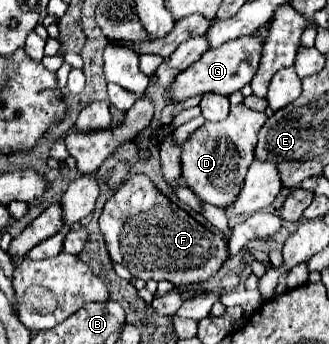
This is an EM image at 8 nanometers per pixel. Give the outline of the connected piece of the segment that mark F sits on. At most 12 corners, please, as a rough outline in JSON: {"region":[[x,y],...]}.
{"region":[[132,175],[104,205],[114,263],[188,287],[228,239]]}

